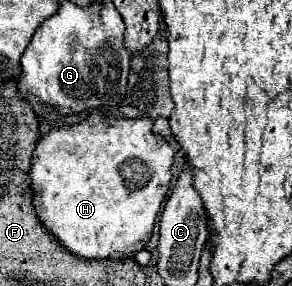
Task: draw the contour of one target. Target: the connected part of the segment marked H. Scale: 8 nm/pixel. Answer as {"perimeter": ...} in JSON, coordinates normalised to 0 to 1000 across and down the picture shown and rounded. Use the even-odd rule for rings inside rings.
{"perimeter":[[[315,395],[301,416],[247,437],[247,444],[205,444],[205,451],[178,451],[164,472],[151,472],[110,542],[110,591],[103,591],[103,633],[110,633],[110,668],[116,668],[116,731],[137,759],[137,773],[151,780],[151,794],[164,794],[185,829],[205,843],[205,857],[219,857],[233,878],[247,878],[253,892],[274,892],[288,906],[349,906],[349,899],[377,899],[377,906],[418,906],[418,899],[459,899],[473,878],[486,878],[521,822],[521,794],[534,773],[534,752],[555,724],[555,703],[575,675],[575,647],[589,633],[589,563],[596,563],[596,521],[582,514],[582,500],[555,479],[534,472],[521,458],[521,416],[507,409],[479,409],[479,416],[370,416],[349,395]]]}

